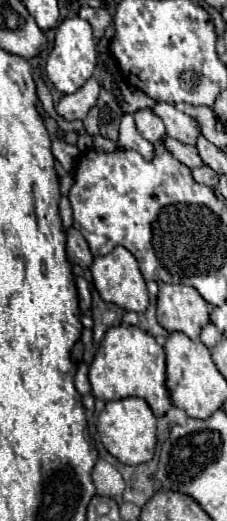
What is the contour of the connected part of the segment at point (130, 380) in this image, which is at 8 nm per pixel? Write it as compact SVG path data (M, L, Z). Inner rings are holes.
M114 326L106 332L92 364L90 364L90 384L92 394L98 400L120 400L128 396L144 398L152 412L160 418L172 406L168 388L166 388L166 354L164 348L136 326Z

